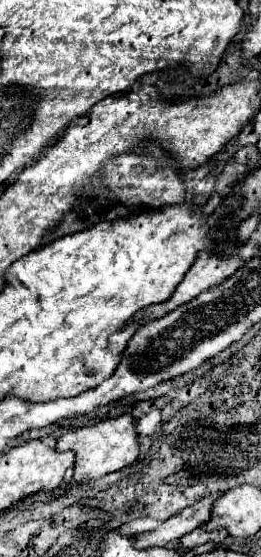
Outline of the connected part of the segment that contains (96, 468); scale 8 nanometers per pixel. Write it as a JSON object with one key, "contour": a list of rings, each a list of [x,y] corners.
{"contour":[[[122,414],[112,420],[98,422],[94,426],[82,426],[76,428],[64,436],[58,438],[56,450],[74,450],[76,462],[74,462],[74,480],[76,482],[90,482],[104,474],[122,470],[124,466],[132,464],[140,456],[140,440],[136,432],[136,420],[130,414]]]}

